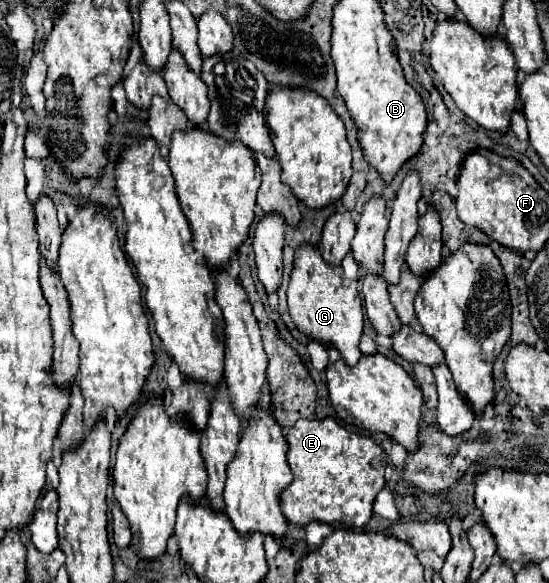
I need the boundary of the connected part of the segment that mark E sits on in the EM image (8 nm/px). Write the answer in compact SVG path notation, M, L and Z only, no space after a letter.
M334 418L300 419L286 436L288 464L294 480L280 494L280 508L288 522L306 526L312 520L362 528L372 518L376 494L386 484L386 452L372 440L348 432Z

